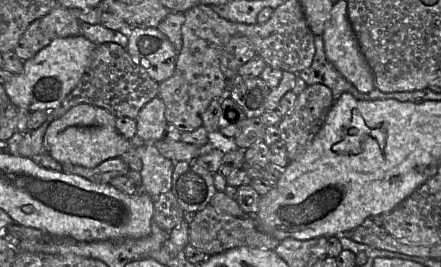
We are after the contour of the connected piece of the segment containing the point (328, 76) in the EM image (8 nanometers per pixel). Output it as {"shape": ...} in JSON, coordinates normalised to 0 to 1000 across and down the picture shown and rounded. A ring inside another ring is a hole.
{"shape":[[[730,131],[712,135],[714,206],[705,247],[673,273],[673,285],[696,311],[696,318],[735,315],[746,326],[755,352],[757,378],[778,345],[796,348],[805,367],[798,311],[794,311],[744,225],[737,199],[735,146]]]}

